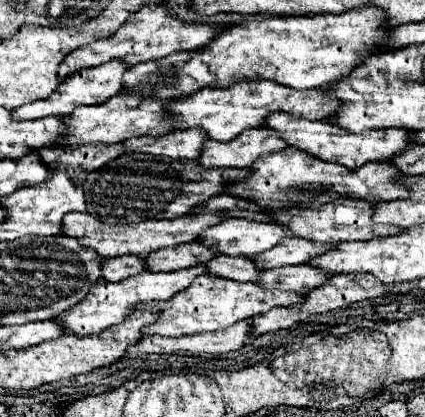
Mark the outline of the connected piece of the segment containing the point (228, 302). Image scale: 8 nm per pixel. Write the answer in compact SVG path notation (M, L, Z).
M201 274L199 278L195 278L195 282L191 282L191 286L187 286L187 290L175 294L175 298L153 304L151 310L159 312L159 318L157 322L143 326L143 334L179 338L187 334L225 330L227 326L233 326L239 320L249 320L251 316L265 314L275 306L293 306L297 302L303 302L303 296L297 292L263 290L255 282L233 282L233 280L217 278L213 274Z

